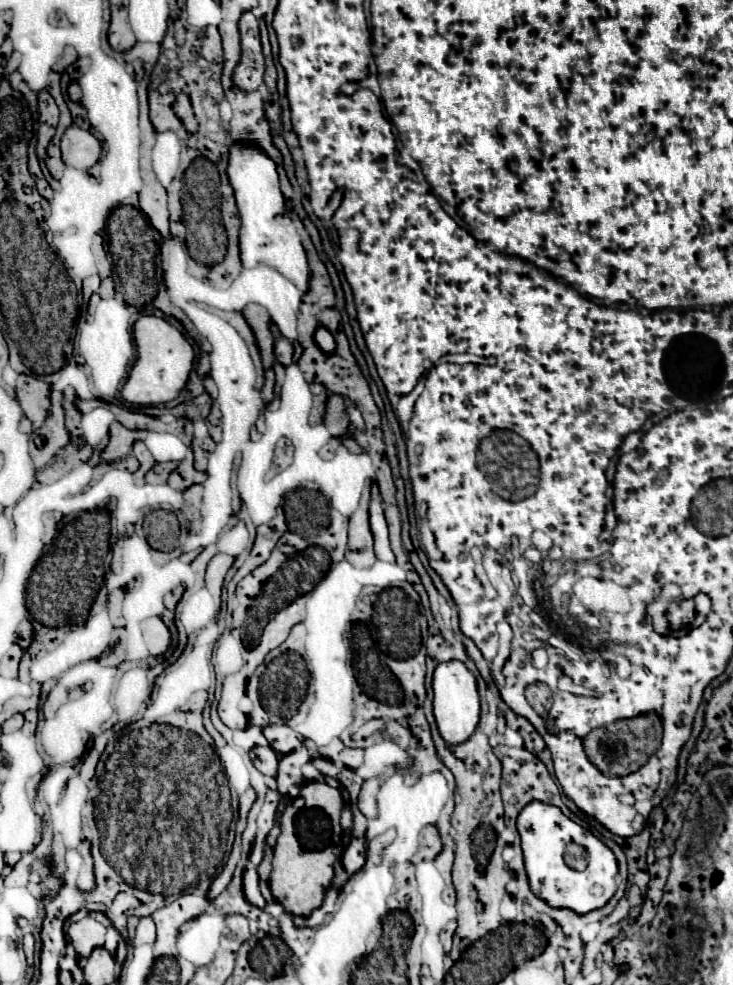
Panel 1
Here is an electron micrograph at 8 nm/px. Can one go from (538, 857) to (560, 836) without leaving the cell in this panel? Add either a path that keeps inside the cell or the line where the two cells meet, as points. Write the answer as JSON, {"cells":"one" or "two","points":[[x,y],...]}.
{"cells":"one","points":[[550,841]]}

